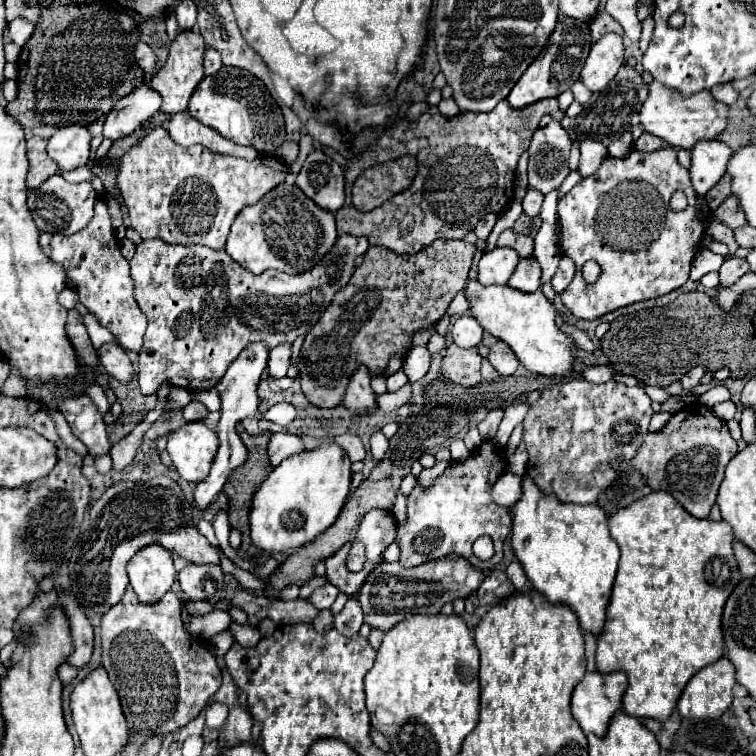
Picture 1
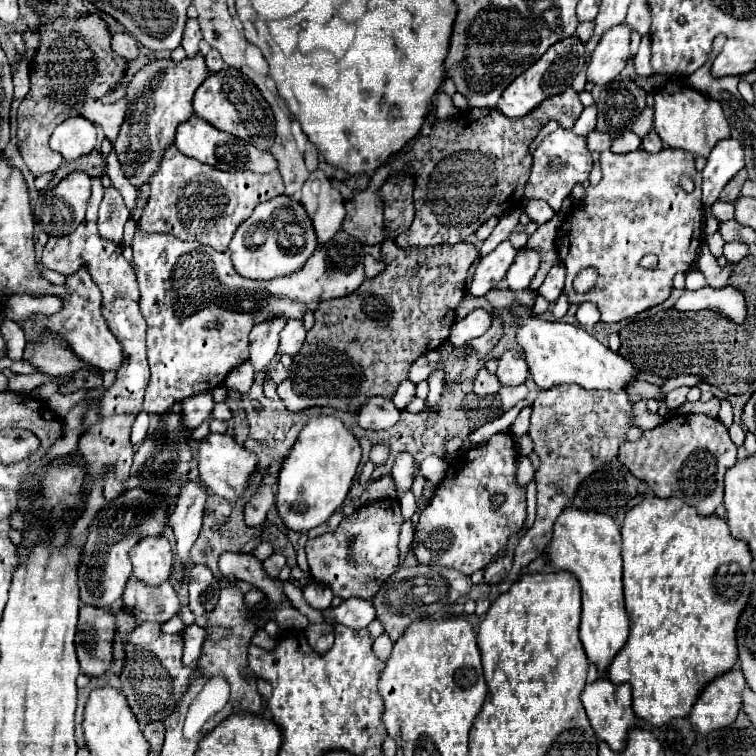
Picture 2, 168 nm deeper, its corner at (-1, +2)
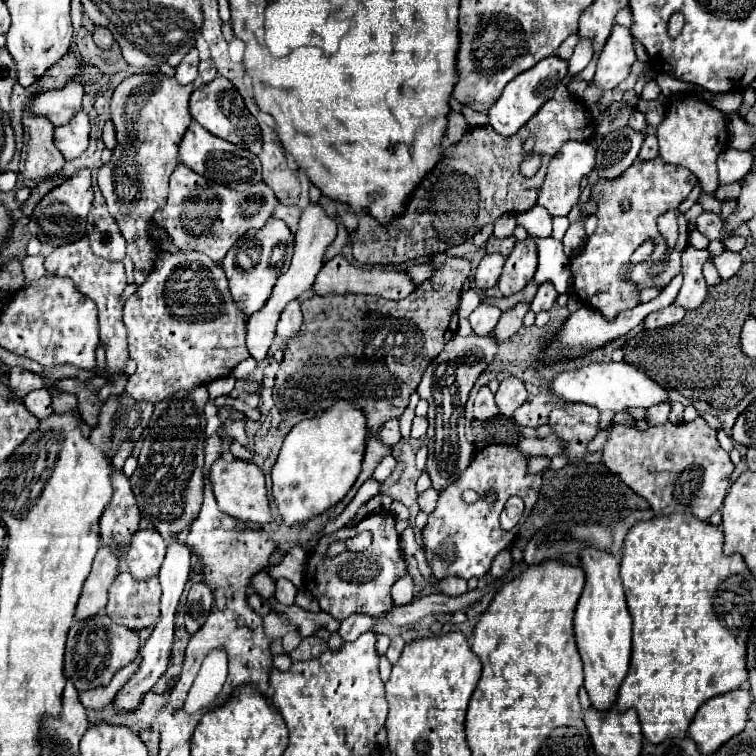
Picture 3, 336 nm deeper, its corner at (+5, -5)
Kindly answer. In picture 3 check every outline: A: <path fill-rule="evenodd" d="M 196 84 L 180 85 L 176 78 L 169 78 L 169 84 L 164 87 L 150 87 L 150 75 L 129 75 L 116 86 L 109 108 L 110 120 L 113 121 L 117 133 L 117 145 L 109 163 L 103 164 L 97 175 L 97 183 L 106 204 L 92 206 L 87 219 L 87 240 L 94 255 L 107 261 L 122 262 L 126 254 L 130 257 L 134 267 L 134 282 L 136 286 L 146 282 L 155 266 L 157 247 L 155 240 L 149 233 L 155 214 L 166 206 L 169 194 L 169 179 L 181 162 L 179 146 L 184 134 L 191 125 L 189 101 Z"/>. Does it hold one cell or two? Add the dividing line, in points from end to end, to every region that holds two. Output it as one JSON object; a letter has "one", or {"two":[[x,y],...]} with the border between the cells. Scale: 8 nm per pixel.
{"A":{"two":[[104,206],[119,228],[119,232],[126,244],[127,253]]}}

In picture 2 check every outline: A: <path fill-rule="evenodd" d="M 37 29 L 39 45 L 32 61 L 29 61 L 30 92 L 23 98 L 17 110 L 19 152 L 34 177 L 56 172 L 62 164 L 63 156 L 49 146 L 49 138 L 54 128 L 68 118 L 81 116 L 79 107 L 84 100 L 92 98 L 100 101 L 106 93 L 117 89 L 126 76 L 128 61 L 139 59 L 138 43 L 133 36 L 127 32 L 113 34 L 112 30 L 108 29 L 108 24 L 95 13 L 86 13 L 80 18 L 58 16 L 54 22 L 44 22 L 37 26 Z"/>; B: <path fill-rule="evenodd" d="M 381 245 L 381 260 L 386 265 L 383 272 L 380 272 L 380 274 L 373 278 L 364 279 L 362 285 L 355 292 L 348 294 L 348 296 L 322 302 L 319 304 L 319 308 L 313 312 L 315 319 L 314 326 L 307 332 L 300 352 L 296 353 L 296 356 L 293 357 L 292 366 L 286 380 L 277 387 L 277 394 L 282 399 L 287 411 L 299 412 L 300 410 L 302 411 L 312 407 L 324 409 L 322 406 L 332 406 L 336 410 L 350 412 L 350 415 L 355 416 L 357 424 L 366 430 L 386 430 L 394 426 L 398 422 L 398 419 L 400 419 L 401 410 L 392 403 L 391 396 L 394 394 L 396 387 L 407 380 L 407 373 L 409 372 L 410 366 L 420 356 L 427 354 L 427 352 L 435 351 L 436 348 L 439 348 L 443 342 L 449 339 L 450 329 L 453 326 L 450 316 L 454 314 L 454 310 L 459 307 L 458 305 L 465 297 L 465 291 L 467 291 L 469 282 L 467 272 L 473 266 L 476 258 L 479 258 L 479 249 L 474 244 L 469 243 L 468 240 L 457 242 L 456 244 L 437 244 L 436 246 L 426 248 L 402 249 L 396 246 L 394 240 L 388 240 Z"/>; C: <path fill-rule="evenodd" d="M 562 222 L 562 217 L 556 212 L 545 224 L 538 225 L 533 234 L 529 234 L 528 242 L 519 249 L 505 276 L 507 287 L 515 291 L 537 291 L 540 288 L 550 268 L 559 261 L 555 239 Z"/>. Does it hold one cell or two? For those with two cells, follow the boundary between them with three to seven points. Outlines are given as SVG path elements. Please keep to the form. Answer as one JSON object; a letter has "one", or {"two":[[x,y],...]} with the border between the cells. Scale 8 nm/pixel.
{"A":{"two":[[113,34],[110,40],[111,47],[127,61]]},"B":{"two":[[390,398],[382,395],[369,395],[352,414]]},"C":{"two":[[519,250],[529,248],[538,256],[538,270],[530,280],[529,288]]}}

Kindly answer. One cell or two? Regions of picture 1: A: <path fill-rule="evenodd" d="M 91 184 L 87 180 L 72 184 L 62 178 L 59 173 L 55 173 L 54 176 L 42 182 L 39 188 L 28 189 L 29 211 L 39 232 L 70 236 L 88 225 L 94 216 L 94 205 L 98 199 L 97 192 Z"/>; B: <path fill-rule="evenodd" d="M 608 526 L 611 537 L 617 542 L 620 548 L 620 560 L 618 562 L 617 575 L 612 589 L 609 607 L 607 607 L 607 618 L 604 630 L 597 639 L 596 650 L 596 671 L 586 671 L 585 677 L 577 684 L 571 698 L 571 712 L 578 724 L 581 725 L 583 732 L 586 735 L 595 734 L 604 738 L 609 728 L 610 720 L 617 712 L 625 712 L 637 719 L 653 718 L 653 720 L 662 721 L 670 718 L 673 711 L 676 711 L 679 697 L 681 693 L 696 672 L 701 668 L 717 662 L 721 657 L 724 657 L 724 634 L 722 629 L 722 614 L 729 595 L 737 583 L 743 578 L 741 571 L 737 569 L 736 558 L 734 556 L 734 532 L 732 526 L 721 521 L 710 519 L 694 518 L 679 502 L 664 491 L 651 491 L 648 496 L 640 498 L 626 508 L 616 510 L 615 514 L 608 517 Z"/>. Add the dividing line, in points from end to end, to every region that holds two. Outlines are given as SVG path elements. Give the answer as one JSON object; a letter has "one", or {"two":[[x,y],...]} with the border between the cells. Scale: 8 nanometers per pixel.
{"A":"one","B":{"two":[[596,671],[621,670],[627,676],[628,683],[621,699],[622,710]]}}

